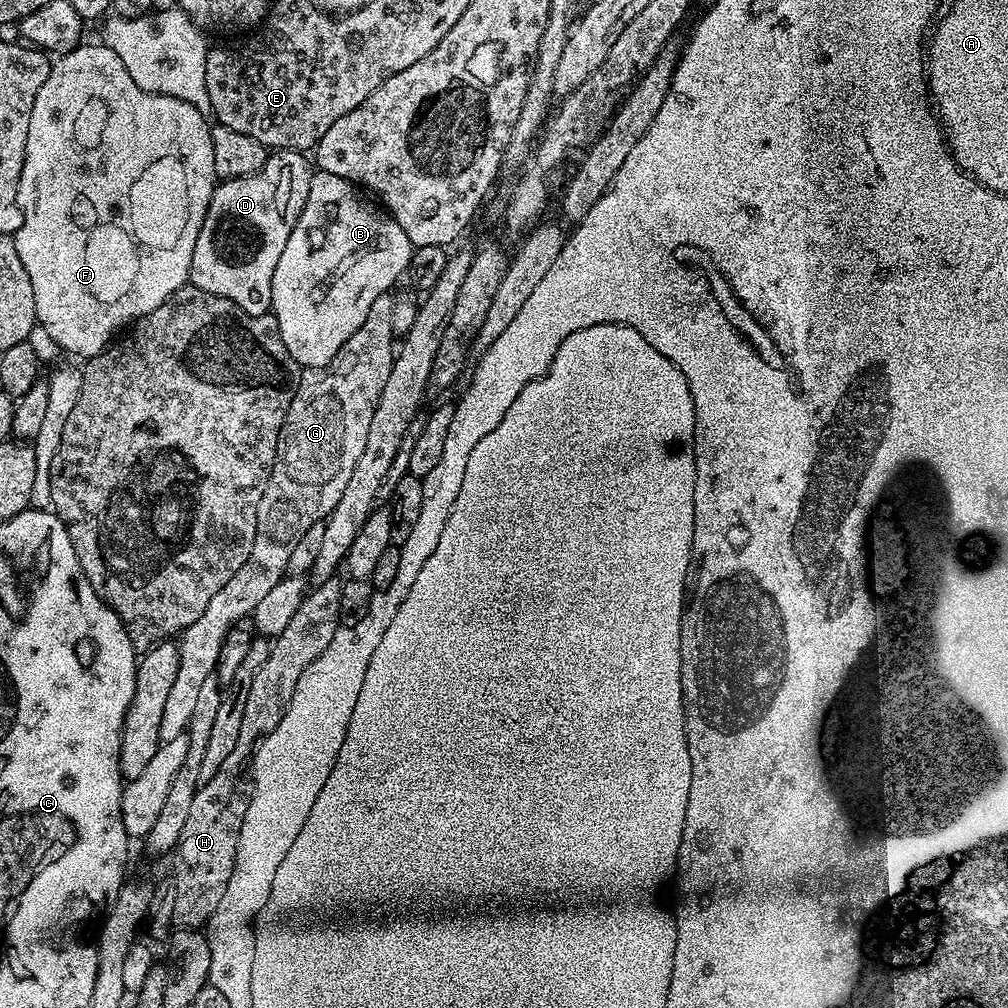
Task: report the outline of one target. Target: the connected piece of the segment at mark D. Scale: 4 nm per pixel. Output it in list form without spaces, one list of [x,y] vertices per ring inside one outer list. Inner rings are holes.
[[[276,150],[252,176],[217,183],[194,246],[190,280],[195,287],[234,302],[251,316],[269,315],[274,272],[312,186],[314,168],[304,156],[300,150]]]

